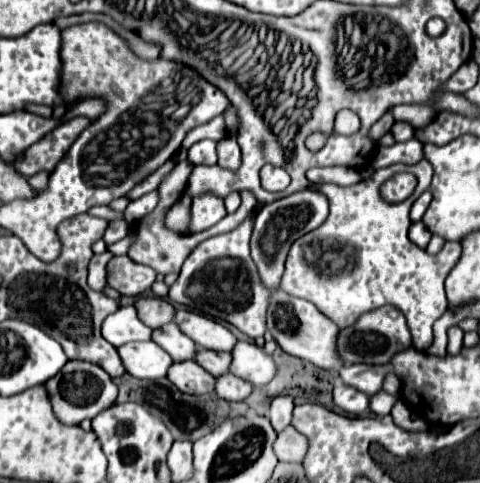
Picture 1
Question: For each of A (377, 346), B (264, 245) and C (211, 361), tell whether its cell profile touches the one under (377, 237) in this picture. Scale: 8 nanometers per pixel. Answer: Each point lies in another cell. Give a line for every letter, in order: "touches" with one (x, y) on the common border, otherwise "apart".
A: touches (380, 307)
B: touches (319, 226)
C: apart

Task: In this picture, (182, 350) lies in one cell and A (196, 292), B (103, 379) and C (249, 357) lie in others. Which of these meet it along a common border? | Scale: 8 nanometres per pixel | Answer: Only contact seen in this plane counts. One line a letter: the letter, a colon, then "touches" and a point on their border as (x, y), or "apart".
A: apart
B: apart
C: apart

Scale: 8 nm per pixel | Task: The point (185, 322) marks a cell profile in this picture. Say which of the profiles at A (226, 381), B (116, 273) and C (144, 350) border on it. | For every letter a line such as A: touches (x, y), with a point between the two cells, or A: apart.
A: apart
B: apart
C: apart

